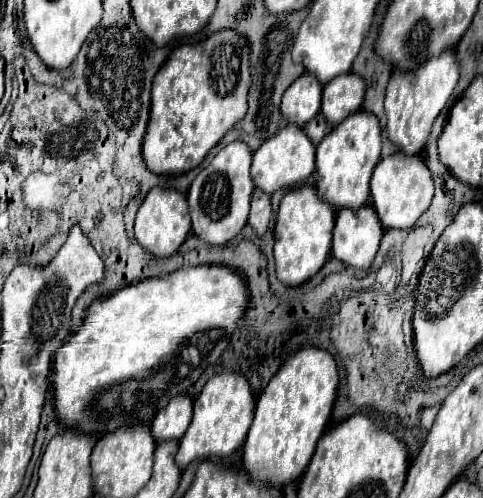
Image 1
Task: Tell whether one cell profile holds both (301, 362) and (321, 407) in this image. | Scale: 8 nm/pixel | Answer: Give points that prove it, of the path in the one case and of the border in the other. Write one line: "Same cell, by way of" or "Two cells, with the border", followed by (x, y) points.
Same cell, by way of (328, 385)

